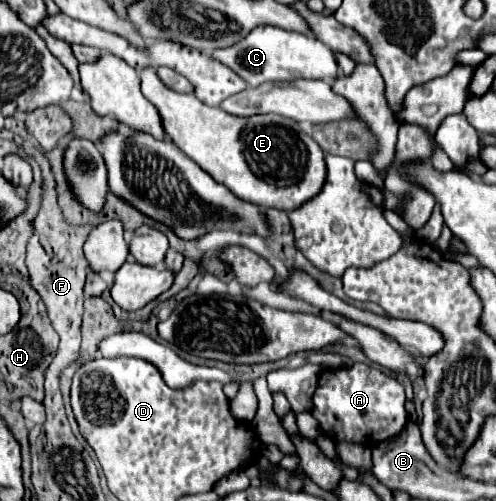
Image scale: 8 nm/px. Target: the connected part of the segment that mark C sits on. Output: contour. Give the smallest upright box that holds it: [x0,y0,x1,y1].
[212,29,338,87]

